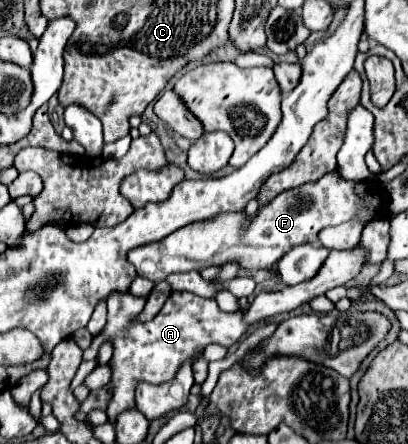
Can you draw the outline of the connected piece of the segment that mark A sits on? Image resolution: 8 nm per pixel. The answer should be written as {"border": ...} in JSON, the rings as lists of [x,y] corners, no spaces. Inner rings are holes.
{"border":[[[357,248],[331,250],[325,264],[311,280],[295,284],[295,286],[287,286],[277,292],[261,292],[249,304],[249,308],[243,308],[239,312],[223,312],[211,298],[199,298],[191,292],[173,290],[167,302],[163,304],[161,312],[151,322],[137,320],[137,316],[141,314],[145,306],[143,298],[137,298],[129,292],[111,292],[111,296],[107,298],[107,324],[97,336],[93,336],[91,346],[83,352],[83,354],[97,354],[101,344],[105,342],[113,344],[113,356],[109,360],[109,366],[111,366],[109,384],[113,390],[111,390],[111,398],[105,410],[109,422],[115,424],[121,412],[135,408],[135,388],[139,382],[163,384],[163,382],[173,380],[185,362],[199,360],[205,346],[209,344],[219,344],[227,348],[233,346],[239,338],[245,336],[249,326],[253,326],[255,322],[267,320],[281,312],[291,312],[335,286],[347,284],[361,270],[363,264],[365,264],[365,254]]]}

